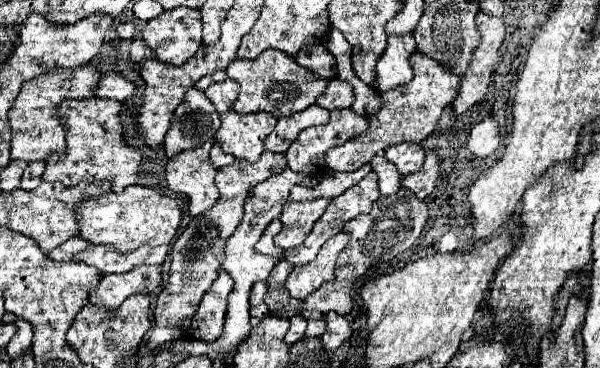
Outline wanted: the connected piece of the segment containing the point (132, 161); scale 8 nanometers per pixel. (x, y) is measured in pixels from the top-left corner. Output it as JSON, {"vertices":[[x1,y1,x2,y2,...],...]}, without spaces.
{"vertices":[[65,99,57,107,61,125,67,127,67,151,63,155,51,155,45,161,43,181,59,181,65,187,75,187,79,183,103,183,109,181,113,193,121,193,125,187,137,181,137,169,141,155,135,147,125,145,123,127,119,119,119,101,111,99]]}

